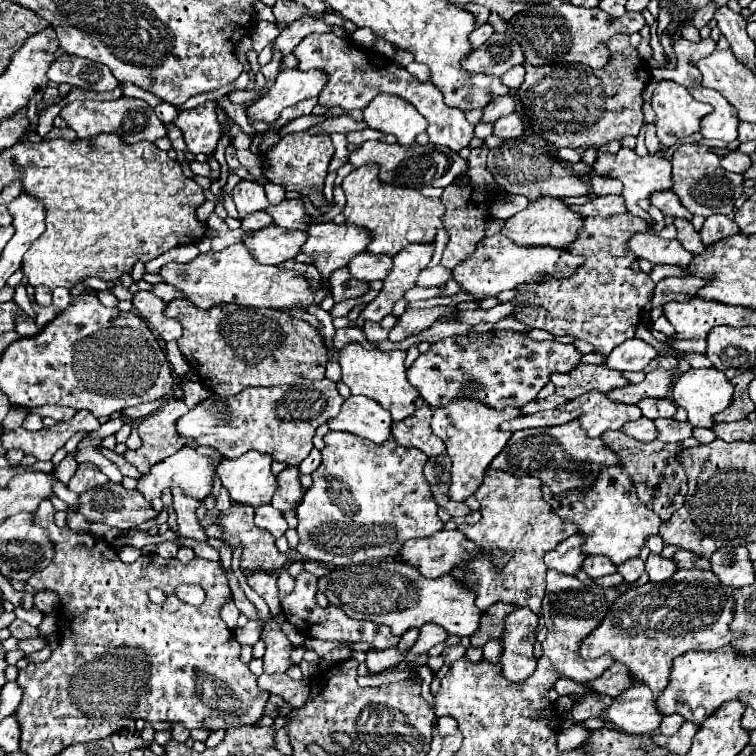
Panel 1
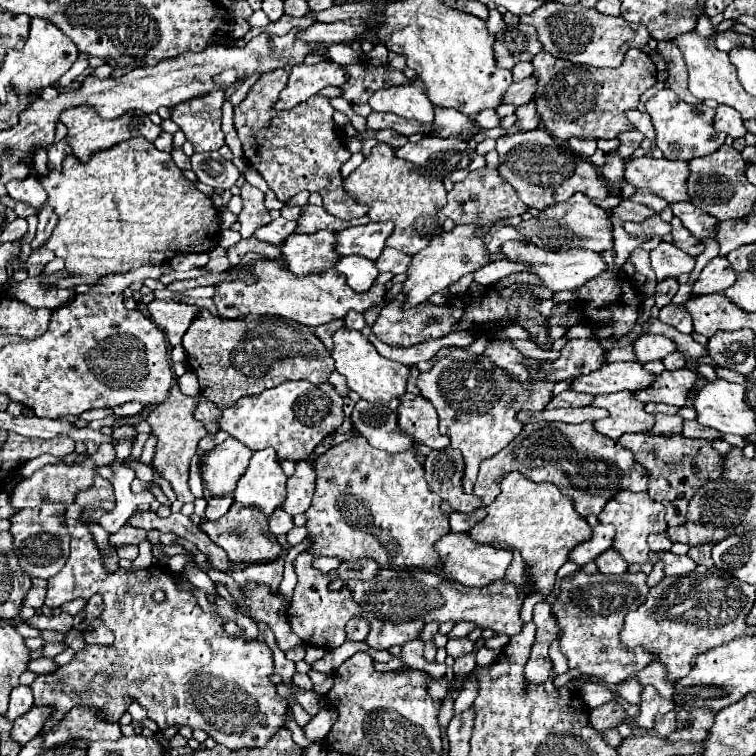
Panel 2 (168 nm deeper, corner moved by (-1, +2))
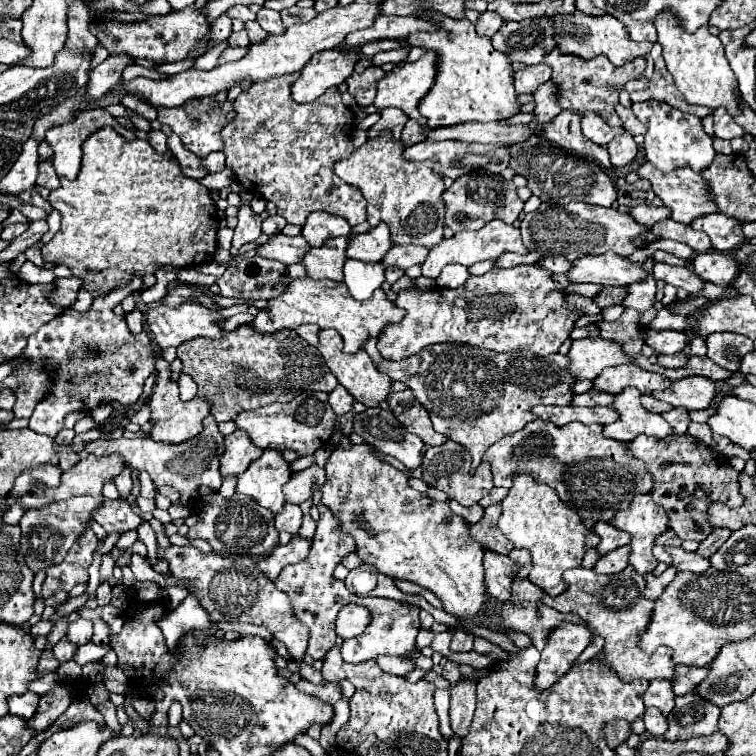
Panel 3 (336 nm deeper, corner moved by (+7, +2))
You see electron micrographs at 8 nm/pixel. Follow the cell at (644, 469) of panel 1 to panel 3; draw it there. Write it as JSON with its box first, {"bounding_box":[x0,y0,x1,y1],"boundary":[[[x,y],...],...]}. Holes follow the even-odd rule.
{"bounding_box":[629,435,743,541],"boundary":[[[671,435],[665,441],[655,437],[637,437],[629,443],[633,457],[645,461],[647,469],[653,475],[655,487],[651,495],[669,515],[669,529],[673,529],[681,539],[703,541],[713,527],[707,519],[707,509],[711,503],[721,501],[727,507],[741,507],[743,495],[739,493],[739,473],[729,465],[729,461],[721,455],[705,447],[699,439],[685,435]]]}

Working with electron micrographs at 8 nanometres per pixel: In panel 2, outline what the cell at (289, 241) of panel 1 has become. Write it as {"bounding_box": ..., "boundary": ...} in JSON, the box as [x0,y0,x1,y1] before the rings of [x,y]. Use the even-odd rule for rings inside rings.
{"bounding_box":[279,231,339,275],"boundary":[[[317,231],[311,235],[291,233],[279,247],[287,259],[289,271],[295,275],[321,273],[321,269],[331,269],[339,255],[333,251],[335,237],[331,231]]]}

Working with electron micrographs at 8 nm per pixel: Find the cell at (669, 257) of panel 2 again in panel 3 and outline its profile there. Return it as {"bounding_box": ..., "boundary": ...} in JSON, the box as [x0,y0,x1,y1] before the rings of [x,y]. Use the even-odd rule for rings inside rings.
{"bounding_box":[653,263,703,295],"boundary":[[[655,263],[653,275],[659,281],[665,281],[673,287],[685,289],[689,295],[699,295],[703,289],[703,281],[689,267],[671,267],[665,263]]]}

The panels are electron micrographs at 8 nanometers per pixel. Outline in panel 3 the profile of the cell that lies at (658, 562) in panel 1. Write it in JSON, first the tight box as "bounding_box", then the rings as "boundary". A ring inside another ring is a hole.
{"bounding_box":[667,547,711,573],"boundary":[[[667,547],[667,551],[673,557],[673,565],[679,571],[693,571],[693,573],[705,573],[711,567],[709,559],[699,557],[697,553],[687,553],[683,547]]]}

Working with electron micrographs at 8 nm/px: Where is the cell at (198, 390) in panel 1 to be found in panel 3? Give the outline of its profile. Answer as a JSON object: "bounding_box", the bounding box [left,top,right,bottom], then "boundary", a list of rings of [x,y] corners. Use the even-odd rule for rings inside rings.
{"bounding_box":[87,417,225,505],"boundary":[[[207,417],[205,429],[197,437],[181,444],[159,443],[153,439],[125,439],[123,437],[123,439],[111,439],[111,441],[97,439],[97,441],[87,445],[87,451],[93,455],[119,453],[131,465],[131,469],[147,471],[149,477],[153,479],[155,489],[159,489],[163,485],[177,489],[181,493],[183,505],[189,505],[199,495],[197,489],[201,485],[207,485],[213,491],[217,491],[221,487],[223,477],[219,473],[219,459],[223,455],[223,449],[225,449],[223,435],[217,429],[215,417]]]}

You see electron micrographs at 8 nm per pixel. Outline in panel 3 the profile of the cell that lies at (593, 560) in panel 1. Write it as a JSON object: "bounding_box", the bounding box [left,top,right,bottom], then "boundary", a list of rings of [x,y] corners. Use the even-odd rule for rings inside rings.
{"bounding_box":[593,547,631,575],"boundary":[[[619,547],[619,549],[603,555],[597,561],[597,565],[593,567],[593,571],[595,573],[603,573],[603,575],[621,573],[629,565],[629,555],[631,555],[631,549],[629,547]]]}

